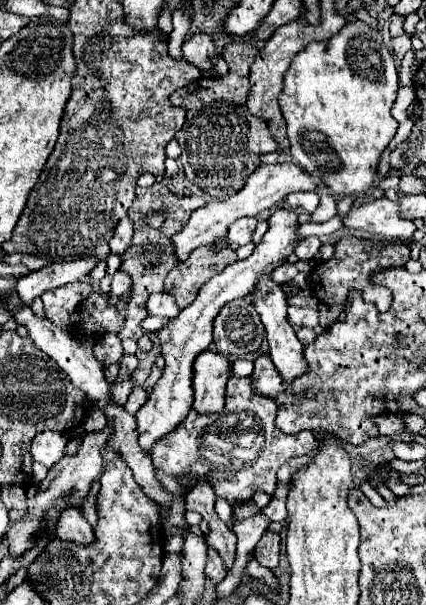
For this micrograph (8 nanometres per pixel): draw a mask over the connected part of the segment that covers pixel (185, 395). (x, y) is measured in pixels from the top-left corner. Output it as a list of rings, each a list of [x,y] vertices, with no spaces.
[[[278,209],[276,213],[272,213],[270,227],[268,227],[266,235],[262,237],[262,241],[256,245],[254,253],[248,259],[242,259],[242,261],[238,259],[234,265],[228,265],[222,273],[218,273],[206,285],[202,285],[202,289],[198,291],[198,297],[192,301],[192,305],[182,309],[180,315],[176,319],[172,319],[158,333],[162,357],[166,359],[166,367],[164,367],[162,377],[154,385],[146,405],[142,405],[142,409],[136,413],[138,443],[146,453],[150,453],[152,445],[158,439],[162,439],[166,433],[176,429],[176,425],[192,409],[192,393],[194,393],[192,391],[192,375],[194,375],[192,363],[212,343],[212,325],[214,325],[214,317],[218,315],[218,309],[222,309],[222,305],[226,305],[238,297],[248,297],[256,289],[256,281],[260,275],[270,275],[278,265],[282,265],[286,261],[286,257],[290,253],[294,253],[294,247],[296,247],[294,237],[298,231],[296,223],[298,223],[298,217],[292,211]]]

